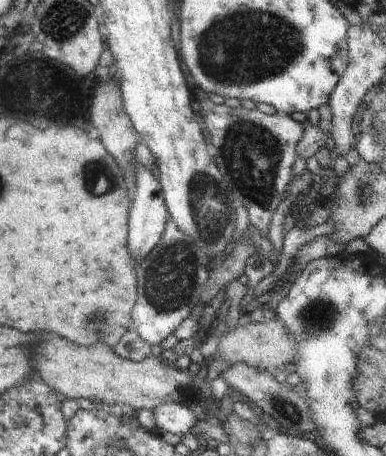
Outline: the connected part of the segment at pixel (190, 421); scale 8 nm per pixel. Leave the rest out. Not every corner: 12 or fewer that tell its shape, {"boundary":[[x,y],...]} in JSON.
{"boundary":[[165,403],[153,410],[156,429],[186,434],[198,424],[182,404]]}

